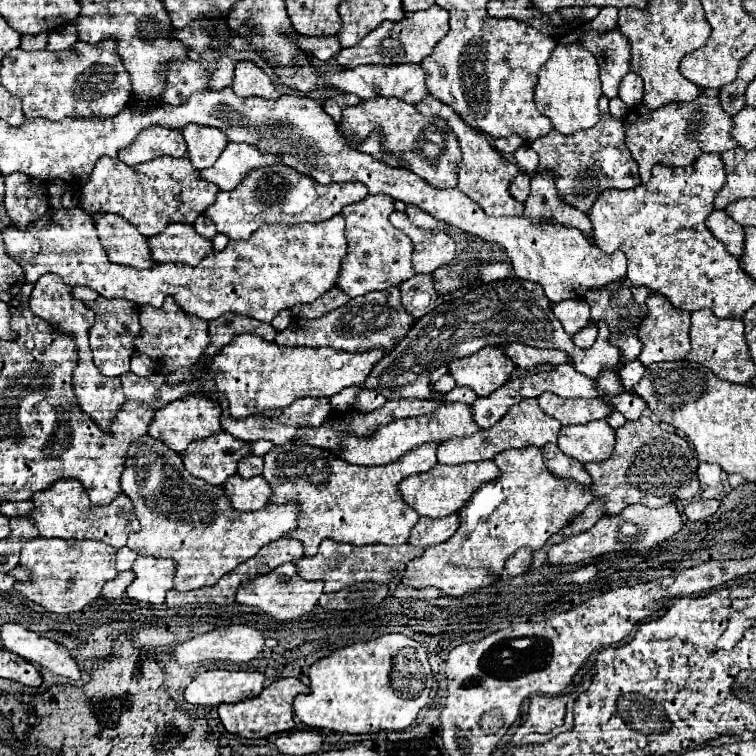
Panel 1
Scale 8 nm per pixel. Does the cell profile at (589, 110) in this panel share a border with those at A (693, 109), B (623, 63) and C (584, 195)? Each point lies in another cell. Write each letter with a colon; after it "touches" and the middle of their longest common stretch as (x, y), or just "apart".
A: apart
B: touches (597, 63)
C: touches (582, 128)

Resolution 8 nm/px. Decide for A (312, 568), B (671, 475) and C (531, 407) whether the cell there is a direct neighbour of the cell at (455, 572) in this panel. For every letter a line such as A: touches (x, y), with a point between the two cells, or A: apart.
A: touches (409, 561)
B: touches (592, 493)
C: touches (516, 447)

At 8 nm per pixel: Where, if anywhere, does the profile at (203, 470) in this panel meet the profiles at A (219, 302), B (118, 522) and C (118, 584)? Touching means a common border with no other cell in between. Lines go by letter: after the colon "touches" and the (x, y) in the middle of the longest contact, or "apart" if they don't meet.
A: apart
B: apart
C: apart

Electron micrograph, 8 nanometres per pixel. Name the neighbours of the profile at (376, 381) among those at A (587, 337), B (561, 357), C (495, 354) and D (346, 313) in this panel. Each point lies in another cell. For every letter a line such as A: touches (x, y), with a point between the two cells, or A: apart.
A: touches (588, 347)
B: touches (541, 348)
C: touches (474, 352)
D: touches (403, 337)

